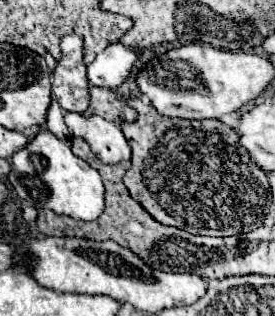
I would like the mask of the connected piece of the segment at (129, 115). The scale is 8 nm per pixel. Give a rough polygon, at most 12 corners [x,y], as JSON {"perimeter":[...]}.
{"perimeter":[[89,87],[85,117],[117,125],[137,121],[137,111],[111,89]]}

